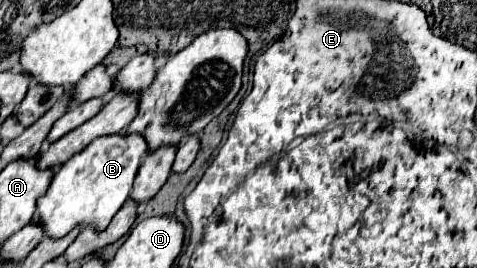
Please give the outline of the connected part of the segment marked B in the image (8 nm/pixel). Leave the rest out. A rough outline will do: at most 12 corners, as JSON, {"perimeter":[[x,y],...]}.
{"perimeter":[[140,135],[92,141],[54,173],[32,221],[50,239],[104,231],[146,155]]}

